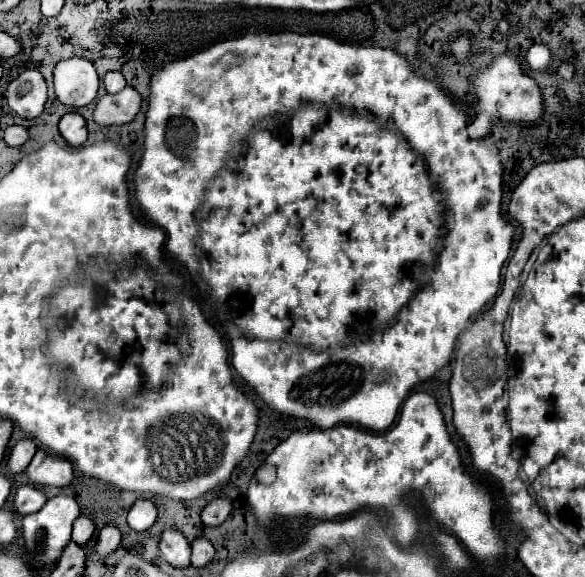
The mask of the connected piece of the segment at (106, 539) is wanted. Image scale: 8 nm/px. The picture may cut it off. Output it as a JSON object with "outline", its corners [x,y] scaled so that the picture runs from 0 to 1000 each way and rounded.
{"outline":[[[179,912],[179,915],[169,922],[166,936],[162,936],[159,957],[166,960],[166,967],[179,971],[186,960],[193,960],[193,957],[200,953],[203,939],[207,939],[207,922],[203,922],[203,915],[197,915],[197,912]]]}

